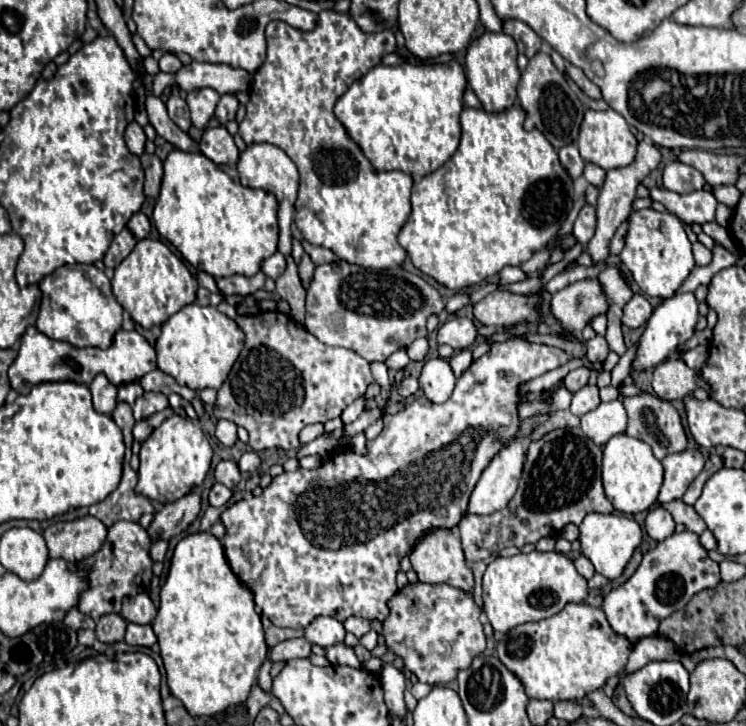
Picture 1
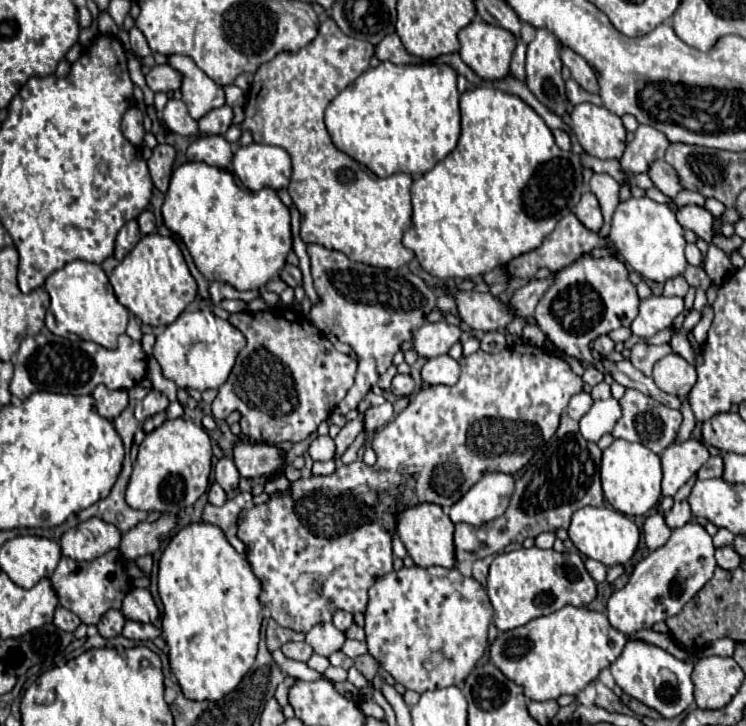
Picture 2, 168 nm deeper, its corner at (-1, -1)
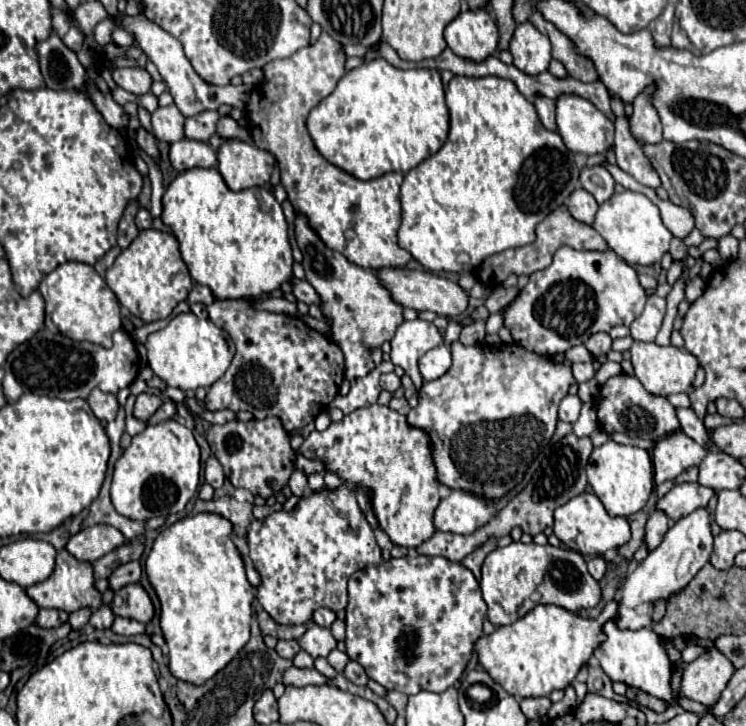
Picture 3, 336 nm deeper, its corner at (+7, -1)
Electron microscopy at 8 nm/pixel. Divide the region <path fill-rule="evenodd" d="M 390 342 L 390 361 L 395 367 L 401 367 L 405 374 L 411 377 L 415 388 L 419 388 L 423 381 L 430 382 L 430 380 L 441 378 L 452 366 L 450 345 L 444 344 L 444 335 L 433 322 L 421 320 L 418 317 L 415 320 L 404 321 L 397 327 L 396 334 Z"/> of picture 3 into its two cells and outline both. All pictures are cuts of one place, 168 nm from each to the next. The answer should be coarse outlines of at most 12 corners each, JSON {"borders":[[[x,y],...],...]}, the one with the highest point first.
{"borders":[[[417,317],[400,324],[390,361],[423,384],[418,361],[444,344],[433,322]],[[440,344],[421,356],[424,382],[437,380],[452,366],[450,345]]]}

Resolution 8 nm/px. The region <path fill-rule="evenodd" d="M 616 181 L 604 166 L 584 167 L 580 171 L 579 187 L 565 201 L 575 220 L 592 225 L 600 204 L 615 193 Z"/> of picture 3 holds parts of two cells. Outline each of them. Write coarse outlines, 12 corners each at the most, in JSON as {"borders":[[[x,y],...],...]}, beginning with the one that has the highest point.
{"borders":[[[604,166],[581,169],[579,186],[603,204],[616,181]],[[579,186],[565,201],[575,220],[592,225],[600,204]]]}

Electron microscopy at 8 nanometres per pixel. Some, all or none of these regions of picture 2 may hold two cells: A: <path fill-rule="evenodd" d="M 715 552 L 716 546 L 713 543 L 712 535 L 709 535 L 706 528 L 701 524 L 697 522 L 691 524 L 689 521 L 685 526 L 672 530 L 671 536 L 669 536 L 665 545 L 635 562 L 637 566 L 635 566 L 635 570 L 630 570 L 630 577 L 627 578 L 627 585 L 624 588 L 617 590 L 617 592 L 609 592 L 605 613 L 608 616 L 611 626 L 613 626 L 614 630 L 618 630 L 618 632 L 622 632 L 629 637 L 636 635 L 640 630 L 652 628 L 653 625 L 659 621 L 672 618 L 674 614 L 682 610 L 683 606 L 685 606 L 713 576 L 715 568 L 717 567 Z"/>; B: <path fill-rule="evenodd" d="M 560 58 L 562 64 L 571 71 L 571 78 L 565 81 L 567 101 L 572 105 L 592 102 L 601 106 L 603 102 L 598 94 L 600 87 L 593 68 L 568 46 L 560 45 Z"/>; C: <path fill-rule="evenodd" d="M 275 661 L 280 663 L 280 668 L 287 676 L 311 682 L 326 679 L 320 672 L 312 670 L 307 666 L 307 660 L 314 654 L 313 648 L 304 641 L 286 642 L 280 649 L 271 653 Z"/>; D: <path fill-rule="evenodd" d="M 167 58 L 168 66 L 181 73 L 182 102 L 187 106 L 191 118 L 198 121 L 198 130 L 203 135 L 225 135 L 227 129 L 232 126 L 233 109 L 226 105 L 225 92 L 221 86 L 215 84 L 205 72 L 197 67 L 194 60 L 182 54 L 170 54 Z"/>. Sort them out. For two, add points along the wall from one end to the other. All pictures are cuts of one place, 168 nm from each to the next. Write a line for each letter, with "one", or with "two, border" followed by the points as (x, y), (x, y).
A: one
B: two, border (571, 77), (585, 89), (597, 94)
C: two, border (280, 648), (285, 656), (293, 660), (306, 662)
D: two, border (225, 105), (209, 110), (197, 120)

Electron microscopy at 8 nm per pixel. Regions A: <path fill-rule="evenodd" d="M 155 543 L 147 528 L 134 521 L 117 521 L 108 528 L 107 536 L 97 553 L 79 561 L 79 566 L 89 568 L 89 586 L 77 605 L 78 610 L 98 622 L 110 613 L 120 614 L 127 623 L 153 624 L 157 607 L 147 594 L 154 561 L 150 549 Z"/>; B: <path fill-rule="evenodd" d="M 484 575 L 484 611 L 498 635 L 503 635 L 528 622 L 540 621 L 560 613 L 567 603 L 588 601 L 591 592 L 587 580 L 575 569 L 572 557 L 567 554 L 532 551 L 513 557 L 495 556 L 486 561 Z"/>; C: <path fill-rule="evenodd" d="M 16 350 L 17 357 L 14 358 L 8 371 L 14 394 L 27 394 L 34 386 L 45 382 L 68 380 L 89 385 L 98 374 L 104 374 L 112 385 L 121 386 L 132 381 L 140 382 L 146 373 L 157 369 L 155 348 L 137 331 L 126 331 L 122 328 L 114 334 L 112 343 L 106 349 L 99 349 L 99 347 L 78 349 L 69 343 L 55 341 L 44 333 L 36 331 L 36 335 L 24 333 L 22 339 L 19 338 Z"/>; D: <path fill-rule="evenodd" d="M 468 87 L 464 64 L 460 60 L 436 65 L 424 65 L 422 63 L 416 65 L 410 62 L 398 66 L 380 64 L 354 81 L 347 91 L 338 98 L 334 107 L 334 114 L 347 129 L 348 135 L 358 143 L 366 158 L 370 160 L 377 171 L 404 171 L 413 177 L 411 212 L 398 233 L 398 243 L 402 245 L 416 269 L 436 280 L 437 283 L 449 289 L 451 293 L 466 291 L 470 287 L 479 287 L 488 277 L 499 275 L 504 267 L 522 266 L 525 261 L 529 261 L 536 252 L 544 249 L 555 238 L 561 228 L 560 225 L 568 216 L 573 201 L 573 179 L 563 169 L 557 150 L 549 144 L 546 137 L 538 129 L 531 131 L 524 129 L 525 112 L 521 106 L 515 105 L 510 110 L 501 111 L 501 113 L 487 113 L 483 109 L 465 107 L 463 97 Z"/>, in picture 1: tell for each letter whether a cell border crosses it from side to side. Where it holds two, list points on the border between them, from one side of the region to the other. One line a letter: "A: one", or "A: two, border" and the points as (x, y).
A: two, border (146, 592), (126, 596), (122, 600), (119, 613)
B: one
C: one
D: two, border (465, 107), (459, 115), (460, 137), (456, 150), (438, 168), (414, 181)

